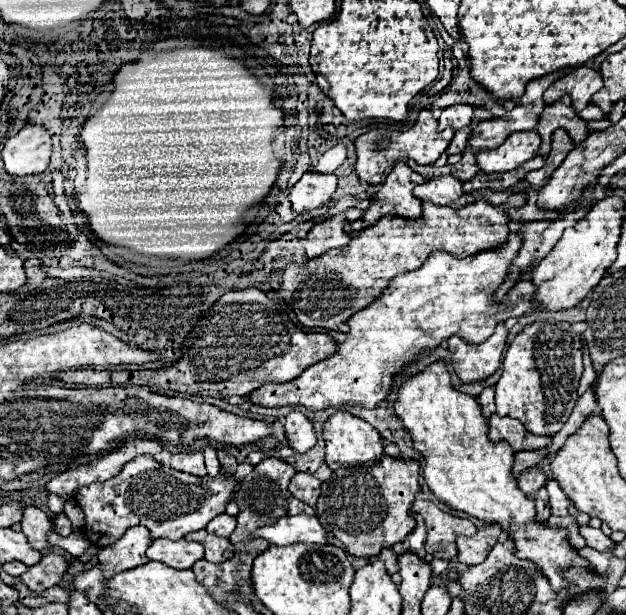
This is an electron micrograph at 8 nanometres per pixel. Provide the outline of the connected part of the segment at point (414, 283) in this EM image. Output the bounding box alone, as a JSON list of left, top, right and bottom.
[250,232,538,410]

